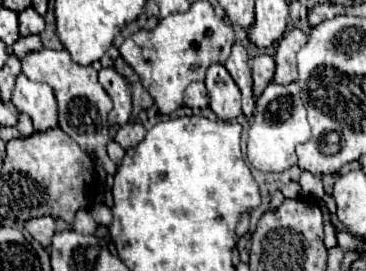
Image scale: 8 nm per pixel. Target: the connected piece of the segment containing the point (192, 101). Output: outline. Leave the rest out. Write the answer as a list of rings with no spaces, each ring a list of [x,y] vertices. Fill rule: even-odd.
[[[202,81],[190,83],[184,91],[184,105],[190,107],[194,113],[200,113],[202,109],[208,107],[208,93]]]

